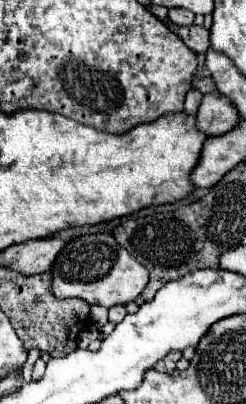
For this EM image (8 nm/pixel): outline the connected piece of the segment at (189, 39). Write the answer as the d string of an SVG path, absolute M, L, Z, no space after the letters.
M168 23L170 29L174 33L180 33L182 41L190 47L190 49L208 49L210 47L210 37L208 37L208 29L198 27L198 25L190 25L190 27L178 27L174 23Z

